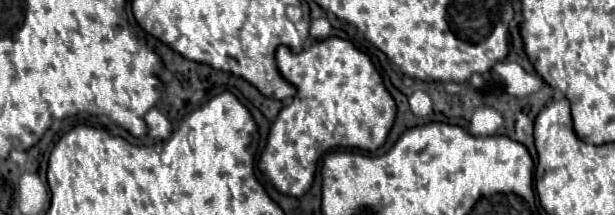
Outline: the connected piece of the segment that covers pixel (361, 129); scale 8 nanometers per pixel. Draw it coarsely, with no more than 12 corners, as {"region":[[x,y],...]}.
{"region":[[345,39],[275,53],[297,89],[259,169],[301,197],[329,149],[377,151],[395,101]]}

